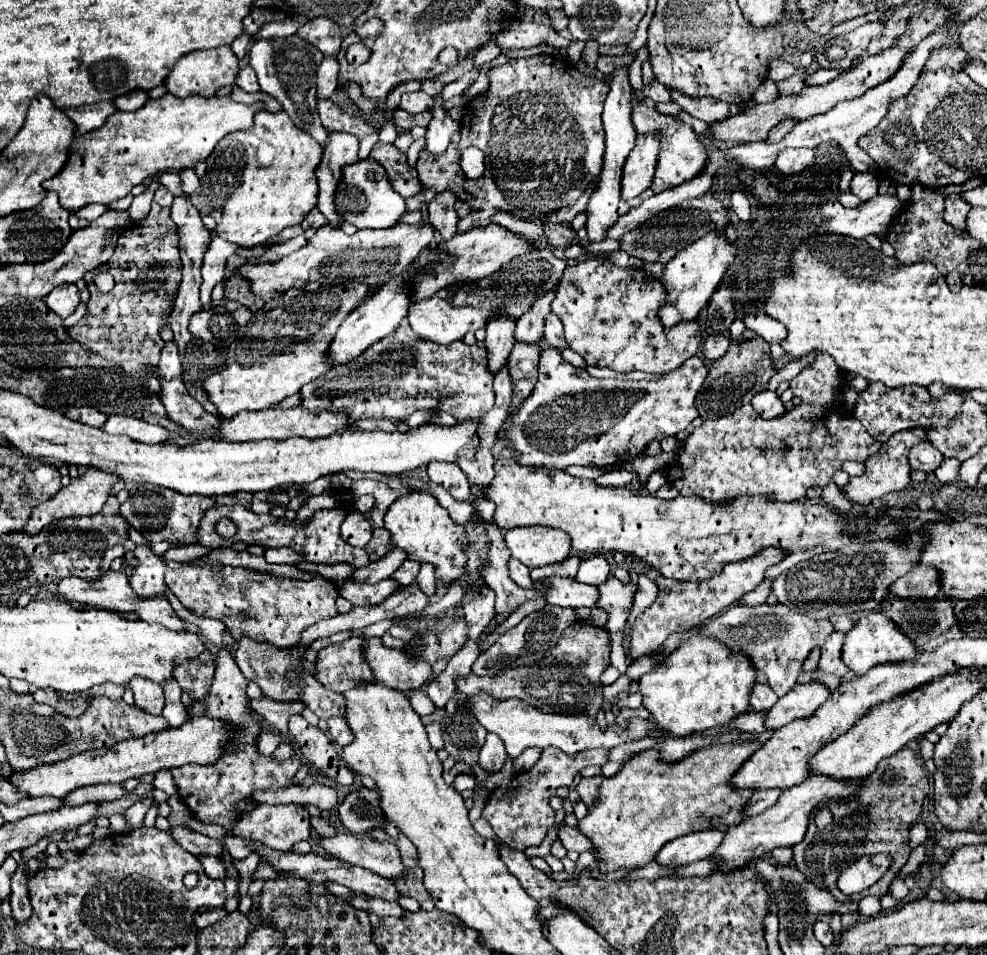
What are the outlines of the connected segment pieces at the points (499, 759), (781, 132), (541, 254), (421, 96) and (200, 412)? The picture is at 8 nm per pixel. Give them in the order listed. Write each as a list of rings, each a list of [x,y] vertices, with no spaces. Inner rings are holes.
[[[488,733],[486,743],[480,749],[478,765],[490,773],[500,771],[502,765],[506,761],[506,751],[504,751],[504,743],[502,739],[498,739],[498,735]]]
[[[786,119],[786,121],[780,121],[772,131],[770,131],[770,135],[768,135],[768,141],[780,141],[786,133],[790,133],[792,131],[792,127],[796,125],[796,121],[794,119]]]
[[[552,247],[536,249],[530,255],[522,255],[522,259],[518,259],[518,263],[508,263],[506,267],[502,267],[502,271],[496,271],[494,275],[472,283],[468,287],[468,305],[456,307],[454,301],[448,297],[446,289],[438,291],[436,295],[432,295],[428,299],[414,303],[414,307],[410,307],[410,315],[408,315],[410,327],[422,339],[428,339],[438,345],[446,345],[456,339],[462,339],[470,331],[484,327],[484,323],[490,315],[504,313],[504,315],[514,315],[514,319],[518,319],[522,315],[522,311],[542,291],[560,283],[560,275],[562,275],[564,267],[566,267],[566,259],[556,259],[552,255]]]
[[[414,91],[414,93],[402,95],[400,109],[408,113],[424,113],[424,111],[430,111],[432,105],[434,105],[434,99],[430,95],[426,95],[424,91]]]
[[[180,377],[176,379],[160,379],[162,383],[162,393],[158,395],[166,415],[170,421],[186,427],[186,429],[194,429],[198,433],[202,433],[204,437],[214,435],[214,429],[220,423],[218,415],[208,413],[186,389],[186,385],[182,383]]]

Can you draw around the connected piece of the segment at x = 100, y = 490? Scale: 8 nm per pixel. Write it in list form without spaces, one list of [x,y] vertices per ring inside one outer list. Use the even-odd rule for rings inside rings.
[[[88,467],[84,475],[72,479],[70,485],[62,487],[62,491],[48,499],[46,503],[40,503],[38,507],[34,507],[32,515],[30,515],[30,523],[26,525],[24,531],[28,533],[38,533],[42,527],[46,527],[48,523],[52,523],[54,519],[64,519],[64,517],[84,517],[84,515],[96,515],[98,511],[102,511],[108,495],[110,495],[110,489],[114,487],[114,483],[118,483],[120,477],[118,475],[112,475],[108,471],[100,471],[96,467]]]

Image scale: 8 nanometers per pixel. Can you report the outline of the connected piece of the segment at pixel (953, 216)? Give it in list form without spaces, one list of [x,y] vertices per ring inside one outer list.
[[[950,193],[946,195],[946,213],[944,213],[944,219],[958,227],[958,229],[966,229],[966,215],[970,211],[970,203],[960,195],[960,193]]]

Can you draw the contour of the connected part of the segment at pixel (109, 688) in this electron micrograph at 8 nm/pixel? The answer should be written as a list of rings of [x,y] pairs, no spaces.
[[[104,683],[104,685],[96,685],[90,691],[84,691],[82,697],[96,697],[96,695],[106,695],[114,701],[120,701],[124,695],[124,686],[112,685],[112,683]]]

